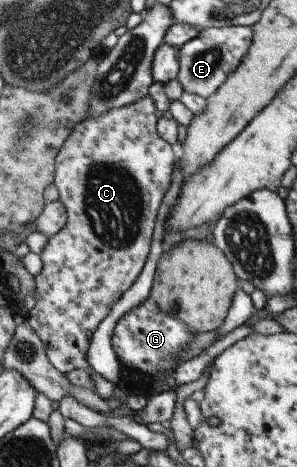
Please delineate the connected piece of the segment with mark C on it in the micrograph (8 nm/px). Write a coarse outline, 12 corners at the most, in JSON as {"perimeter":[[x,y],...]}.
{"perimeter":[[153,100],[83,119],[25,320],[61,374],[145,264],[176,164]]}

